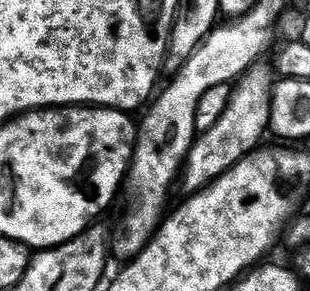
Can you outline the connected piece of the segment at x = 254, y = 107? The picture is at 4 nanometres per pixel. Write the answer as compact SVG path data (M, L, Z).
M260 62L238 77L237 83L231 89L229 106L225 106L225 114L217 118L217 126L213 126L213 130L202 133L192 144L187 155L187 163L181 173L182 183L187 183L192 193L197 193L218 180L234 164L241 162L264 143L263 135L268 135L271 127L273 89L273 79L271 80L273 72L268 65L267 69L265 64Z

